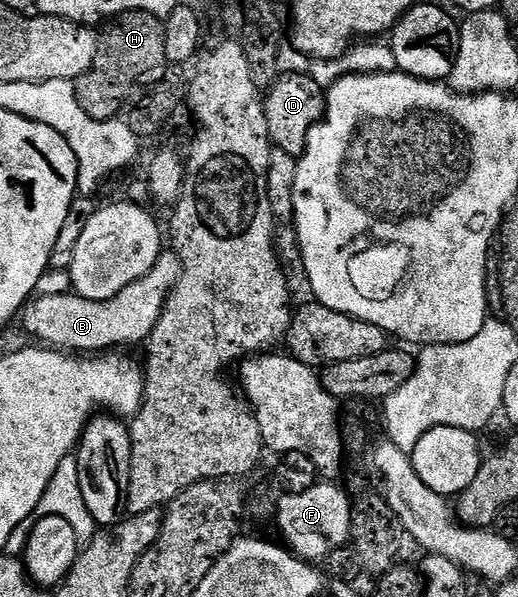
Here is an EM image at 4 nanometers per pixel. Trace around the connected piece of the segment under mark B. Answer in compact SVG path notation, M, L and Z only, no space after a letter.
M165 249L146 275L131 281L131 285L115 293L115 297L85 299L76 293L38 294L37 299L31 300L26 307L24 304L19 323L25 326L27 334L37 338L34 340L69 353L105 353L110 349L125 349L128 343L141 345L148 339L151 329L155 329L165 307L165 299L180 279L179 257L176 251Z

